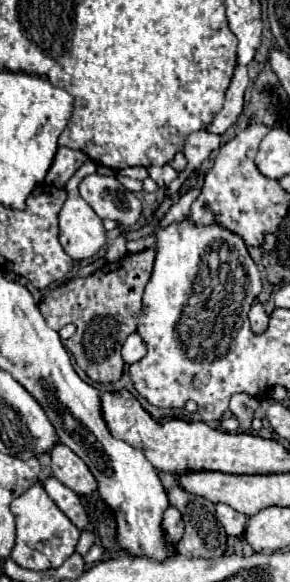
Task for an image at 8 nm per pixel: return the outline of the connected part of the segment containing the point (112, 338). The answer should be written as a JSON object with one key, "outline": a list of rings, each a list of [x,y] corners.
{"outline":[[[146,248],[136,254],[104,264],[86,278],[72,278],[64,286],[58,286],[46,294],[40,302],[40,312],[46,320],[64,320],[76,324],[76,334],[64,342],[66,350],[76,356],[76,364],[94,382],[112,384],[122,378],[124,360],[120,348],[124,340],[136,332],[138,314],[142,308],[142,292],[150,280],[154,266],[154,248]]]}

